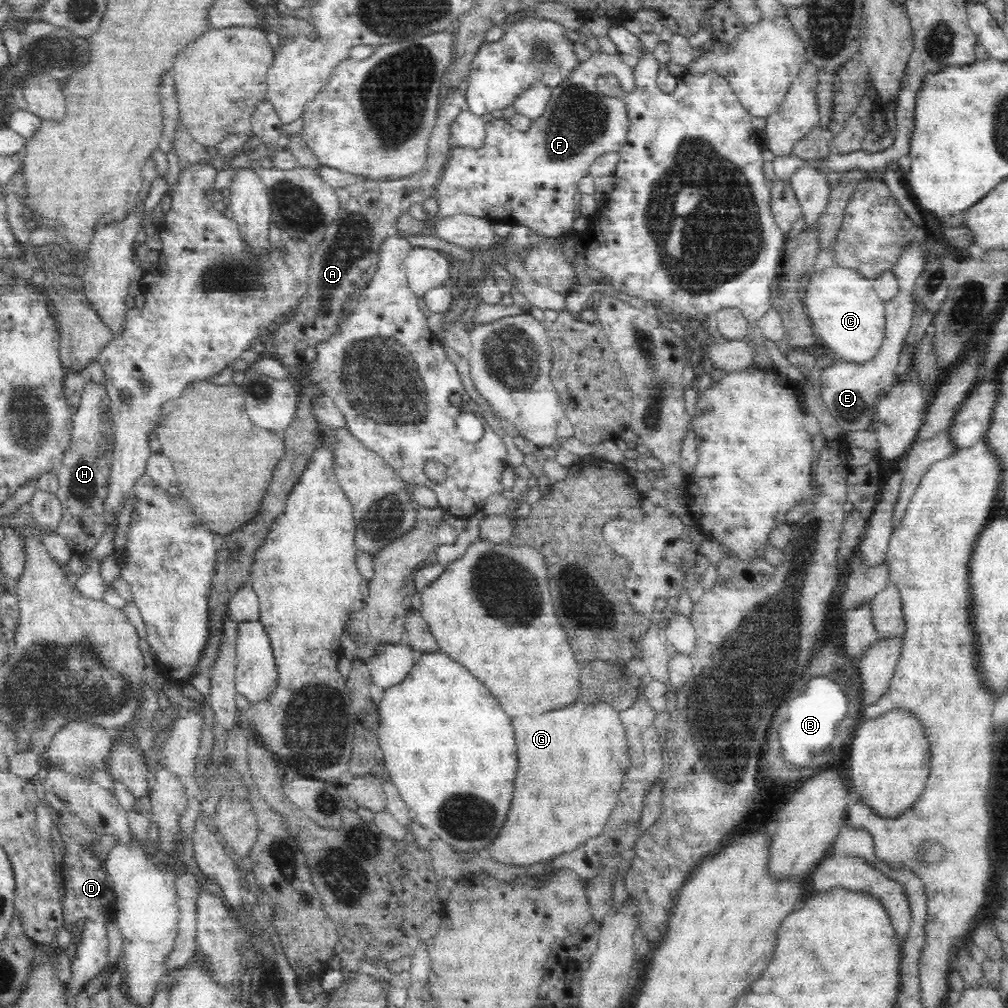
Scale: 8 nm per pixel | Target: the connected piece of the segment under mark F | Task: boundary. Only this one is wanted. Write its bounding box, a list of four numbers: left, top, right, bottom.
[433,52,634,237]

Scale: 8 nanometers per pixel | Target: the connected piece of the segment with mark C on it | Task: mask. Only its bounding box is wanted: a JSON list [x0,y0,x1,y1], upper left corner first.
[798,262,885,363]

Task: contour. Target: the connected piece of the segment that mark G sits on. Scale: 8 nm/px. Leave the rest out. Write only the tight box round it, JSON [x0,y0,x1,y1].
[490,694,631,865]

